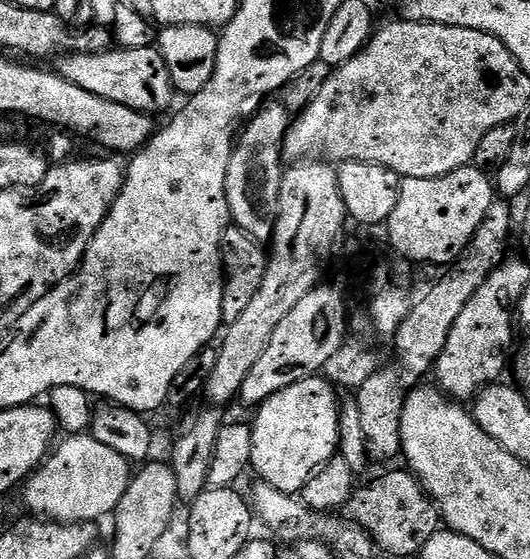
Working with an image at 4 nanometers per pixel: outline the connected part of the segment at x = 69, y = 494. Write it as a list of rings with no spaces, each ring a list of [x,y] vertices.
[[[89,433],[64,439],[24,482],[26,507],[30,514],[58,523],[97,523],[100,517],[108,518],[127,491],[131,462]]]

